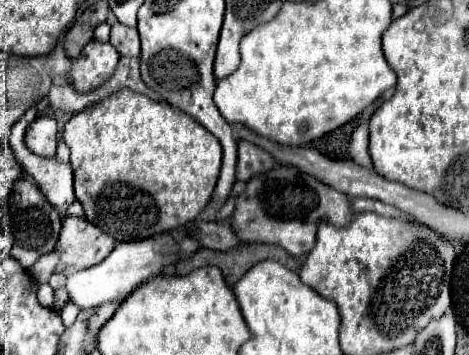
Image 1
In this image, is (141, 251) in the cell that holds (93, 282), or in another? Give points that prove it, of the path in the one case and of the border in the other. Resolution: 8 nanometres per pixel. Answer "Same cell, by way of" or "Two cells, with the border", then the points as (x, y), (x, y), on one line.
Same cell, by way of (124, 280)

